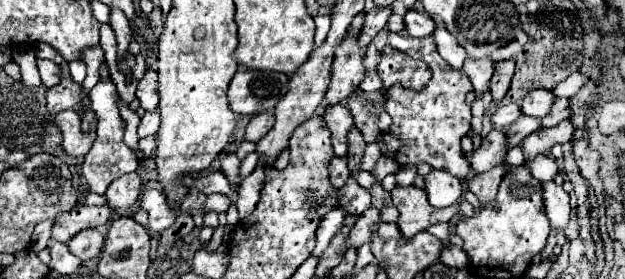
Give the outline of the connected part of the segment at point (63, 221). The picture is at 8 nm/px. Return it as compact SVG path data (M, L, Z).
M77 204L75 210L63 214L57 218L57 224L53 226L53 240L57 242L69 242L77 232L97 226L107 226L113 218L113 210L109 206L81 206Z

